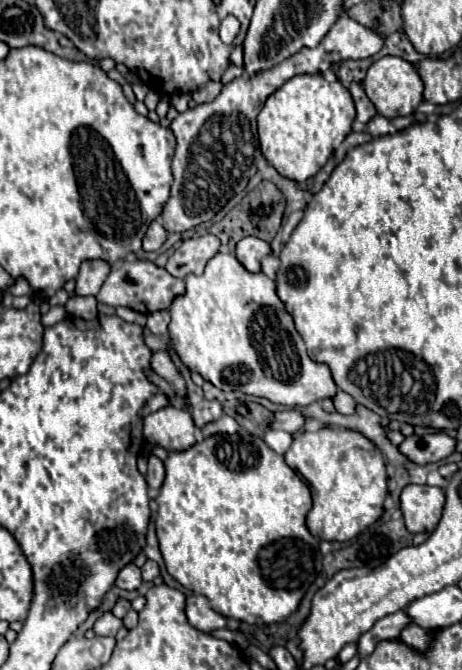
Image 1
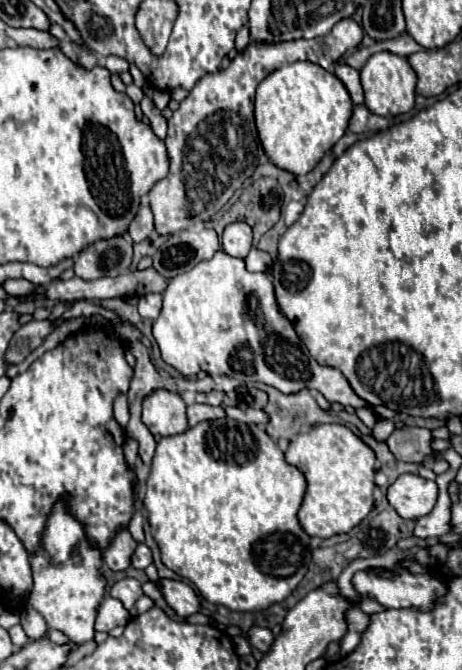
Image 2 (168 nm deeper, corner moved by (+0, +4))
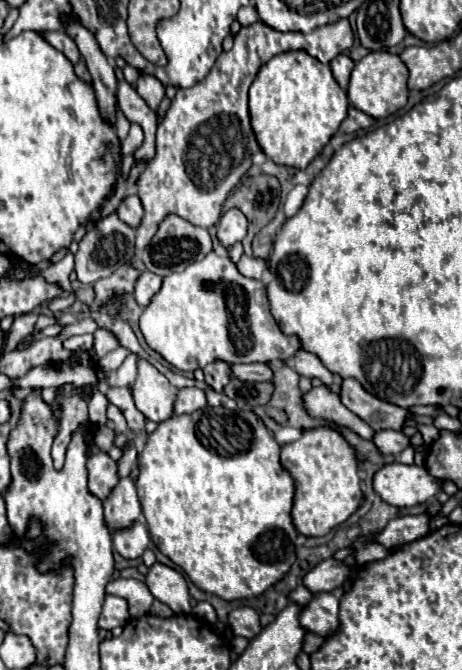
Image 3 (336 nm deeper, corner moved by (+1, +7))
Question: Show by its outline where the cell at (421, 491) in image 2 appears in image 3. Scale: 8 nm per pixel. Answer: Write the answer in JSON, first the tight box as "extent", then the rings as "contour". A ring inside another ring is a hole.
{"extent":[374,462,442,508],"contour":[[[394,462],[376,472],[374,490],[384,502],[396,508],[410,508],[436,496],[442,490],[442,482],[434,480],[422,466]]]}

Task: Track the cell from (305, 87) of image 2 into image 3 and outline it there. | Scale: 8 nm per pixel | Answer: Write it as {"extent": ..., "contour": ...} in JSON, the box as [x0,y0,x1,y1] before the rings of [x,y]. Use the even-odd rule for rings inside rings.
{"extent":[250,52,348,170],"contour":[[[284,52],[264,64],[250,86],[250,118],[256,140],[264,154],[276,164],[304,170],[336,134],[348,112],[348,94],[336,84],[328,64],[320,64],[306,52]]]}

